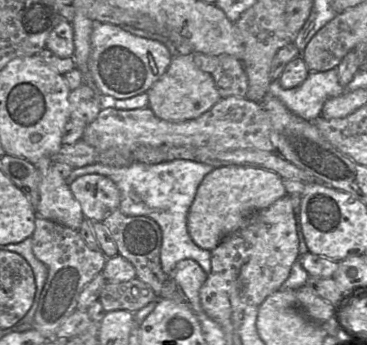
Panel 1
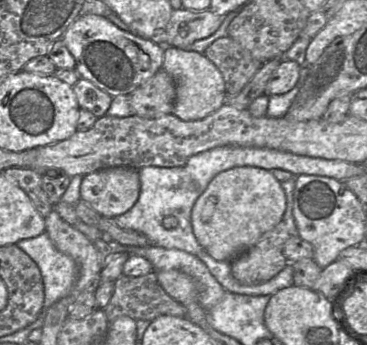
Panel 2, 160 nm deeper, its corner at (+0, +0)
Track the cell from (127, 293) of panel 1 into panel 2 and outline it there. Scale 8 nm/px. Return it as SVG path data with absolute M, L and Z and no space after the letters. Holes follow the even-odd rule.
M156 271L136 277L121 275L114 281L114 285L112 297L103 309L110 323L121 316L147 321L152 321L161 315L187 316L186 306L173 299L158 283Z

